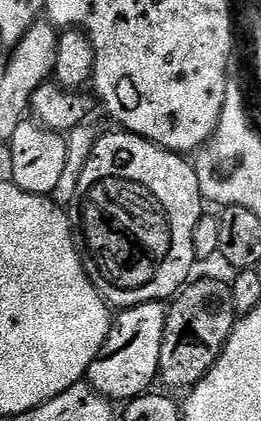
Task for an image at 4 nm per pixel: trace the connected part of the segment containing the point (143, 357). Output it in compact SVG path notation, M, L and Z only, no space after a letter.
M145 302L139 306L127 306L111 325L106 342L100 348L96 360L89 362L85 381L100 396L114 404L125 404L141 398L151 389L159 377L160 348L164 340L167 307L160 302Z

